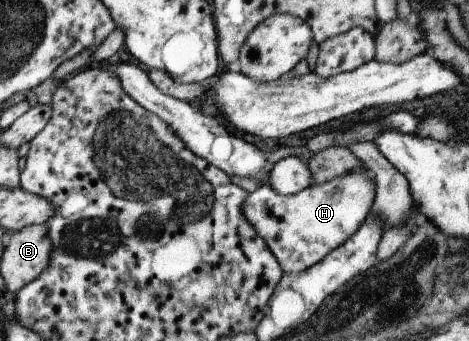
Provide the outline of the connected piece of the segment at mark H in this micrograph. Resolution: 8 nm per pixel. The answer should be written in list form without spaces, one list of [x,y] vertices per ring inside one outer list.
[[[363,166],[293,195],[278,194],[264,184],[248,195],[243,204],[243,213],[275,254],[283,272],[298,274],[319,263],[358,232],[369,216],[376,189],[374,176]]]

